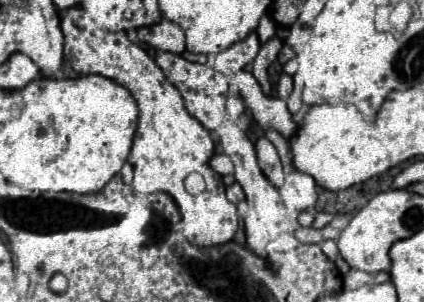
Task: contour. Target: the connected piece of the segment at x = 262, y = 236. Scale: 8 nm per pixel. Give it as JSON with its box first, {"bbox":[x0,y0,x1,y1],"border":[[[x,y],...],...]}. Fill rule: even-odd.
{"bbox":[214,97,287,257],"border":[[[231,97],[227,103],[225,103],[225,109],[227,109],[227,119],[225,119],[225,125],[223,129],[217,131],[217,139],[219,139],[219,147],[221,150],[217,151],[214,155],[229,155],[231,161],[233,161],[233,176],[237,179],[237,183],[243,187],[243,193],[245,193],[245,201],[249,205],[249,211],[245,215],[245,233],[247,233],[247,247],[251,251],[255,251],[257,255],[265,257],[265,245],[273,239],[277,239],[283,231],[285,231],[285,221],[287,221],[287,209],[285,205],[281,203],[281,197],[279,197],[279,191],[271,185],[271,181],[263,175],[263,171],[259,169],[257,165],[257,155],[255,155],[255,147],[251,143],[251,139],[235,125],[239,115],[245,111],[245,105],[239,97]]]}

